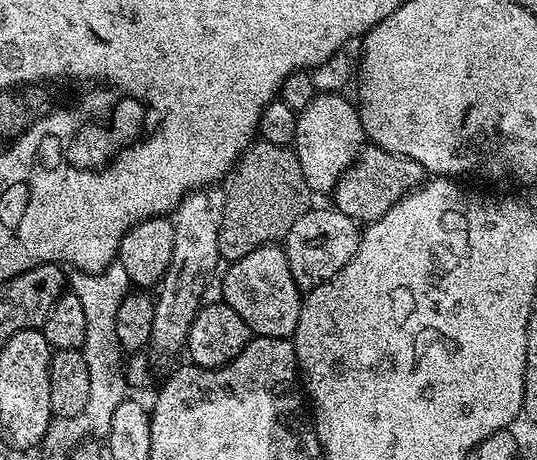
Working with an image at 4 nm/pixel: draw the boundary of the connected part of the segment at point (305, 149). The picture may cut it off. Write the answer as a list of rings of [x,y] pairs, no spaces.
[[[318,93],[307,105],[297,112],[295,125],[295,150],[299,165],[303,165],[303,177],[307,177],[310,192],[332,192],[341,174],[357,160],[357,154],[366,146],[365,130],[356,106],[345,100],[344,94],[323,95]]]

